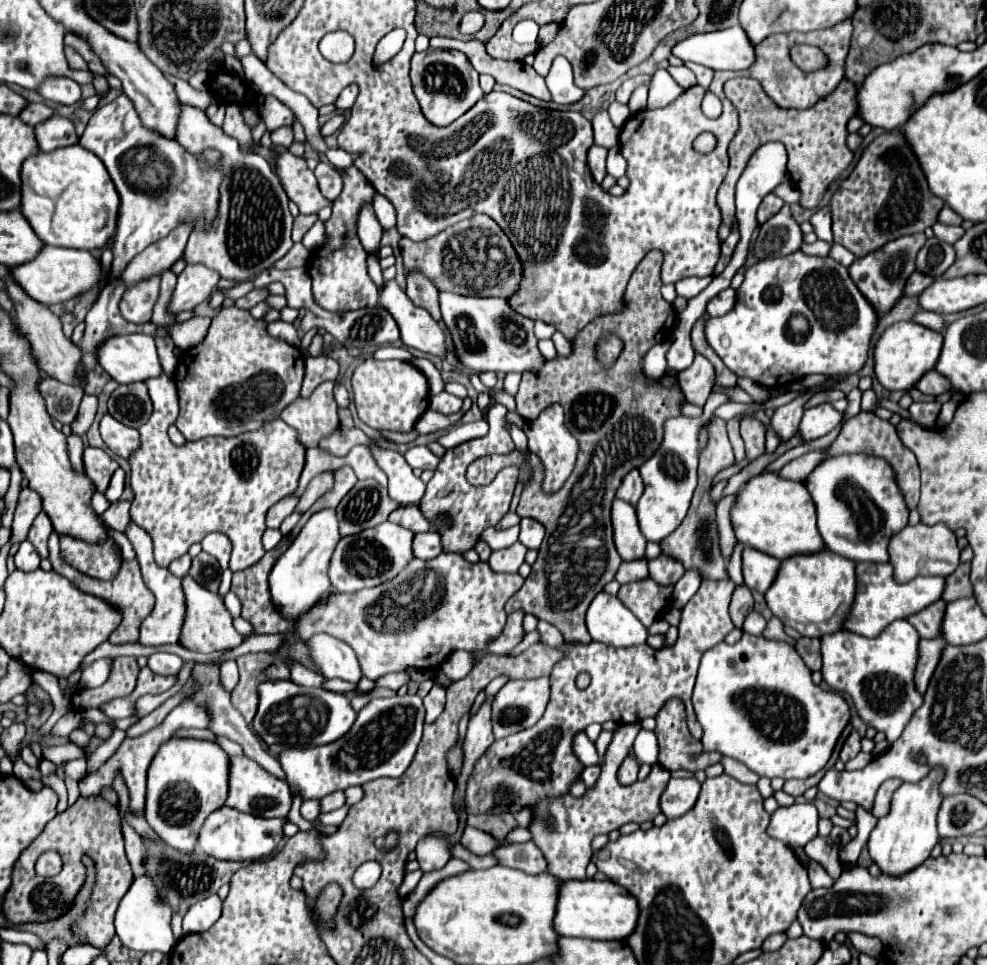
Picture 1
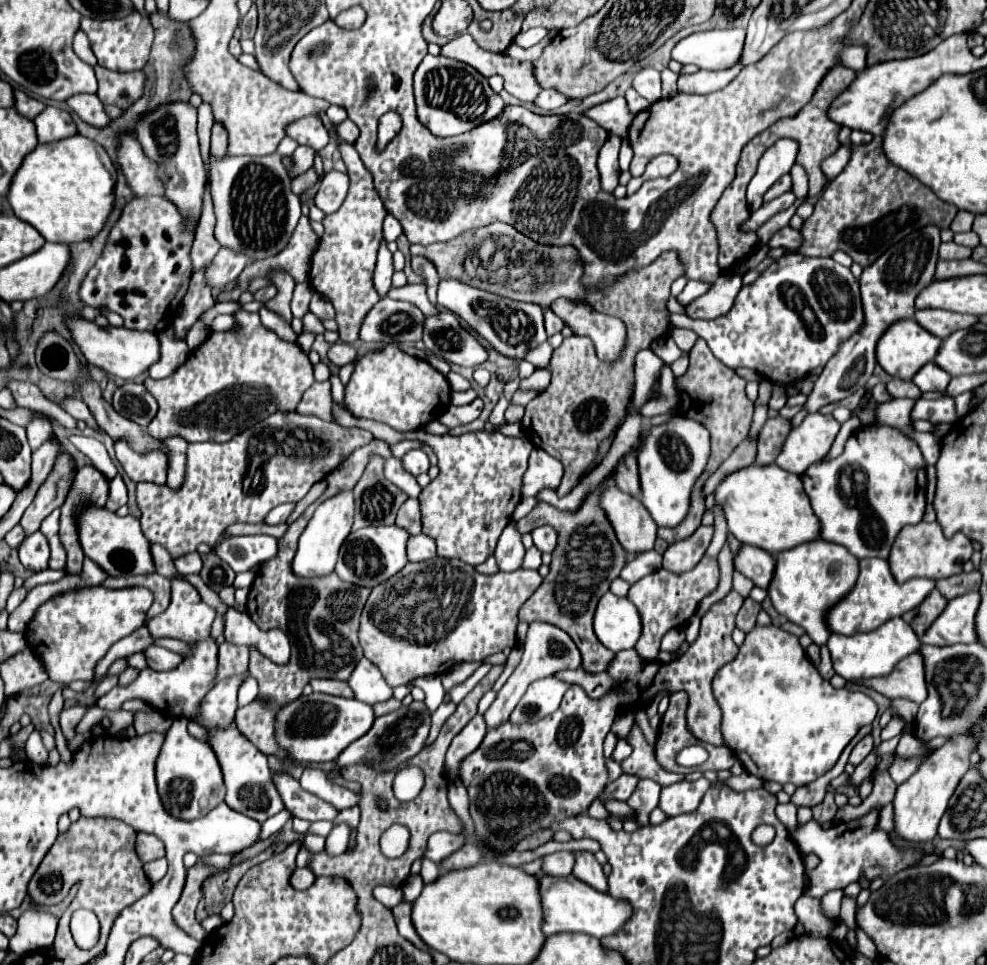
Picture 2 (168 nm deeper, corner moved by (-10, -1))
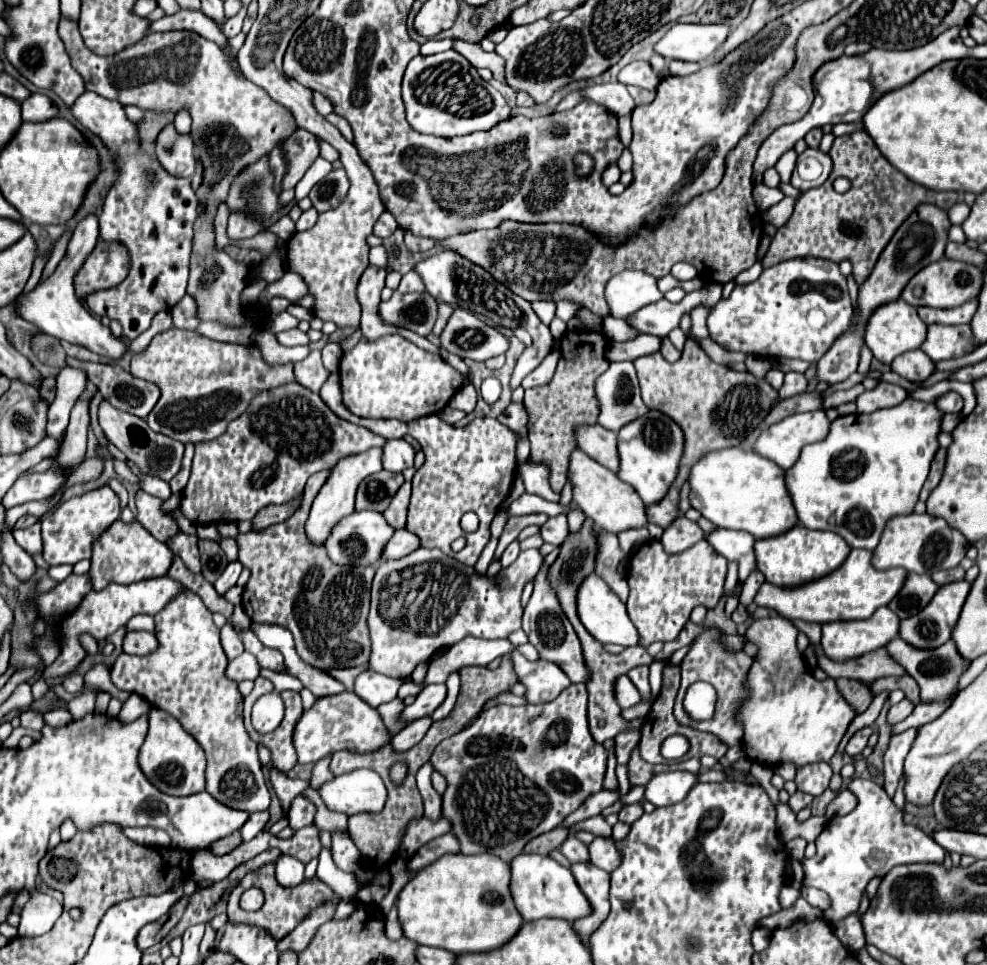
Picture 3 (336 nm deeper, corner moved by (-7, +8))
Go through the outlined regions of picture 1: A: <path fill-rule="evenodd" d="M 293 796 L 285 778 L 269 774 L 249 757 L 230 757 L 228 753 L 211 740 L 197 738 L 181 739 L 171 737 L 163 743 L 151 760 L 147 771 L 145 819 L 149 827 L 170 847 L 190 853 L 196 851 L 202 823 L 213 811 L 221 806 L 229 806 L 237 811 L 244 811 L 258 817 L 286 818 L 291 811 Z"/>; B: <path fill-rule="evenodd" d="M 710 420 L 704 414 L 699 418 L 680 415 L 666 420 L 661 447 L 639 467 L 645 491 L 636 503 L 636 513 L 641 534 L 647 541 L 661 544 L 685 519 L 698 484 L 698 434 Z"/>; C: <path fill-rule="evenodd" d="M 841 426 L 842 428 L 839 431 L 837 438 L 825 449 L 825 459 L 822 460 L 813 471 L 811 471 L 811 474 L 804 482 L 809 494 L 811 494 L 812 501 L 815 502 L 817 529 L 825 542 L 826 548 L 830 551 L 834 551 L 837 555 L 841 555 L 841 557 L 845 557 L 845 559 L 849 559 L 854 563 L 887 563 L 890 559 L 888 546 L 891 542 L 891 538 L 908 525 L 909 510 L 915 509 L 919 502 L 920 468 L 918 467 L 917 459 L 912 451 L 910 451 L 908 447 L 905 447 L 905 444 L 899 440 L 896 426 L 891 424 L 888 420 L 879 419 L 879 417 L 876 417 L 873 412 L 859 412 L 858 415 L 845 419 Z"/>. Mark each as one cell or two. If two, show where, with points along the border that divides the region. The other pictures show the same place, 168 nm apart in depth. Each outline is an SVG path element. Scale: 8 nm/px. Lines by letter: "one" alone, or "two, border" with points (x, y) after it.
A: two, border (230, 757), (228, 781), (226, 805)
B: one
C: two, border (825, 458), (843, 453), (862, 453), (879, 456), (890, 467), (894, 481), (908, 510)

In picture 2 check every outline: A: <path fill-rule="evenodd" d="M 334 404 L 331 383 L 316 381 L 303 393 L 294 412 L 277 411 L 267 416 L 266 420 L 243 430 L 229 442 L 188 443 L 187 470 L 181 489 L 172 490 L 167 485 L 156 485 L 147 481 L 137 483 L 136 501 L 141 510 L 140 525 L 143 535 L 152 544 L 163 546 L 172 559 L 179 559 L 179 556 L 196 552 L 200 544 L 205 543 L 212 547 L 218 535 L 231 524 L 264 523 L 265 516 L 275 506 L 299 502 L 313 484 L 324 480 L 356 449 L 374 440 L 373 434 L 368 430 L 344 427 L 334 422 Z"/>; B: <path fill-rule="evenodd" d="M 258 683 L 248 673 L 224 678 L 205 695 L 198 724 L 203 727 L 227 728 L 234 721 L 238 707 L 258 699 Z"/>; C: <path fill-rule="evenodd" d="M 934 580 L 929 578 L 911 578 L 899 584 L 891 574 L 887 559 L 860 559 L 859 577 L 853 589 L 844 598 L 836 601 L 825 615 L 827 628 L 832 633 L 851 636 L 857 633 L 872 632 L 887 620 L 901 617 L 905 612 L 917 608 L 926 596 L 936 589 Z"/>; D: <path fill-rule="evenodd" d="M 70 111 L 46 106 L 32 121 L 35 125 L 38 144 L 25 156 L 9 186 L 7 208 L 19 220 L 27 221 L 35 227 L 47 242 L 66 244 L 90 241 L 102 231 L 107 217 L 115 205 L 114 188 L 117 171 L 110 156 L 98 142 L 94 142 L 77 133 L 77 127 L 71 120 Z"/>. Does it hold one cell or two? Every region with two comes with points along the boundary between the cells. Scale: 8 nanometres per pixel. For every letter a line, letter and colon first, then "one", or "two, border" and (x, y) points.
A: two, border (295, 411), (300, 414), (312, 414), (322, 419), (333, 421)
B: two, border (249, 676), (238, 688), (238, 706)
C: one
D: two, border (77, 134), (69, 135), (63, 139), (38, 143)

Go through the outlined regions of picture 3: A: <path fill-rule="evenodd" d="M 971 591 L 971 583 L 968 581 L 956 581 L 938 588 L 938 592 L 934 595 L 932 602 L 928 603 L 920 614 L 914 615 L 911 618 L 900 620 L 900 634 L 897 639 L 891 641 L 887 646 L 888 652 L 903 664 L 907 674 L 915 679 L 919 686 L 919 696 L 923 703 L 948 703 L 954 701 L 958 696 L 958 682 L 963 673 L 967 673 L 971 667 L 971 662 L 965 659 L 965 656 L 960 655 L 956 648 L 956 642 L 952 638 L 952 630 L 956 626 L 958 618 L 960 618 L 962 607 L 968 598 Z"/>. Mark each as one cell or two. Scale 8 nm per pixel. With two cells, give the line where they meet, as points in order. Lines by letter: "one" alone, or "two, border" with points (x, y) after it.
A: two, border (899, 637), (920, 648), (933, 648), (950, 639)

